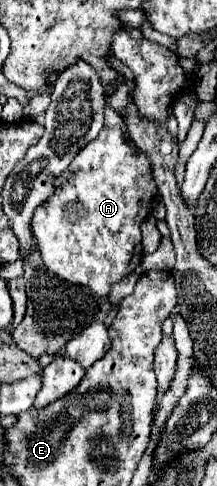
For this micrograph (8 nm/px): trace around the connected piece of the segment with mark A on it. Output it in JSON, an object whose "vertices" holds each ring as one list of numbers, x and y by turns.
{"vertices":[[102,128,98,138,84,146,74,158,74,164,56,178,56,192,46,206,36,208,34,212,32,228,46,268,66,282,82,284,98,296,108,296,112,284,120,282,142,262,140,224,152,212,156,198,158,188,152,180,152,168,146,154,136,156,132,146,124,142,120,128]]}

